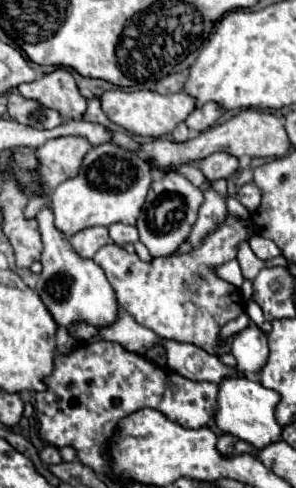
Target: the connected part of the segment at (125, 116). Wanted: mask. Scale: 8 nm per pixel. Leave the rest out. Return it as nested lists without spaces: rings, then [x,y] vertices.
[[[150,80],[144,82],[139,89],[135,91],[124,91],[122,88],[116,88],[112,92],[104,92],[100,96],[102,100],[102,108],[106,112],[106,116],[126,128],[130,134],[138,134],[138,136],[150,136],[150,138],[160,138],[166,134],[172,134],[172,130],[184,122],[192,110],[196,110],[196,98],[192,98],[186,92],[178,92],[178,94],[158,94],[156,92],[156,84],[160,80]]]

